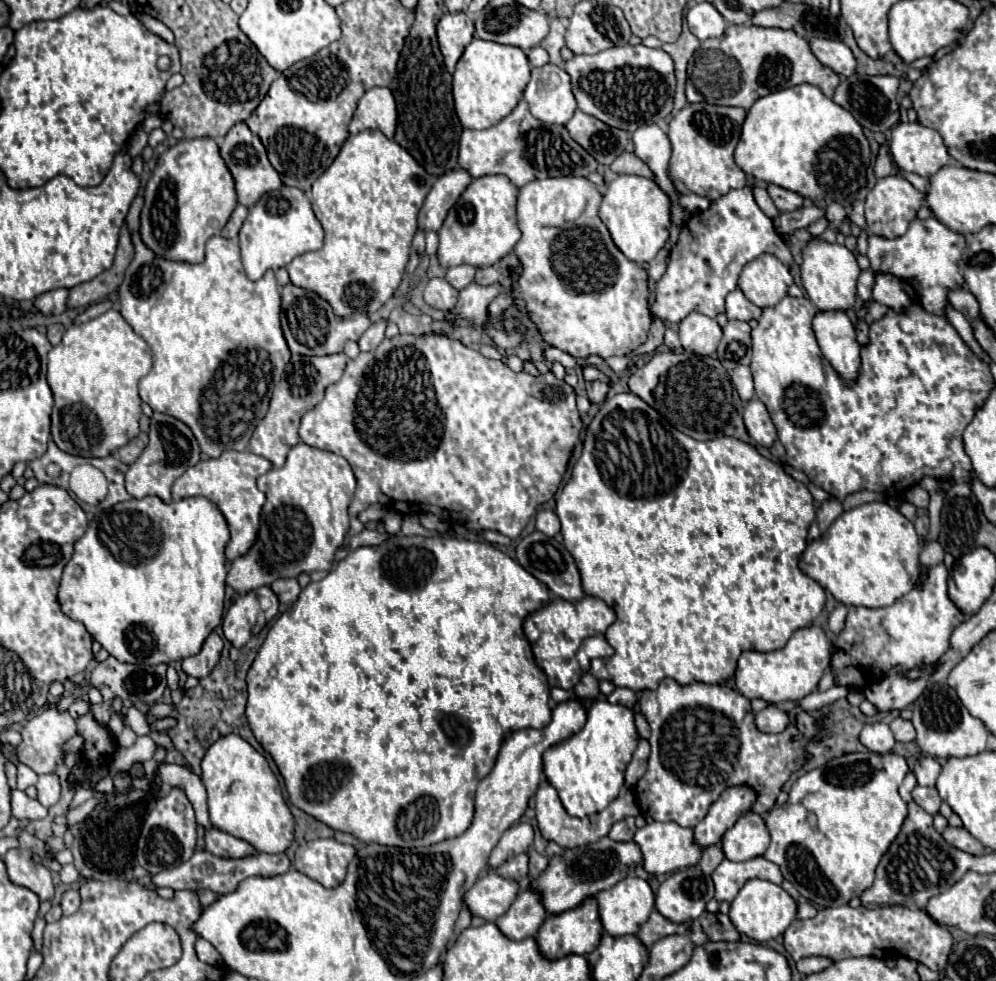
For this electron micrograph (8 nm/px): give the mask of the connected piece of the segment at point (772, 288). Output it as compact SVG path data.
M760 255L744 267L738 287L746 299L750 299L760 309L766 309L784 299L792 283L794 279L786 265L782 265L774 255Z

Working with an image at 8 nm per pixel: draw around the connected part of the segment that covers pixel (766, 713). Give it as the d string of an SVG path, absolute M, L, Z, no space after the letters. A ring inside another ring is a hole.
M766 707L754 715L754 725L762 733L782 733L790 723L788 713L776 709L776 707Z

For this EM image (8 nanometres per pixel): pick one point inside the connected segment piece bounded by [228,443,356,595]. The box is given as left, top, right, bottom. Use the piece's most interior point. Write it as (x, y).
(305, 518)

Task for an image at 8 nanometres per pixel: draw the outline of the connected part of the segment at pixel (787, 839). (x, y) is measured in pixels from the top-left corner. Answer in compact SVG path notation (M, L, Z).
M864 751L864 753L848 753L848 755L842 755L842 757L836 757L832 761L828 761L824 767L818 767L818 769L812 769L812 771L806 771L802 777L798 777L794 781L794 785L790 787L788 791L788 801L778 807L776 811L770 811L768 817L766 817L766 827L770 831L770 847L766 849L764 857L772 863L776 863L784 875L786 881L790 881L802 897L806 897L812 905L818 905L818 907L840 907L840 905L846 905L852 897L860 897L860 893L864 893L864 889L868 889L868 885L872 885L874 881L874 869L876 865L880 863L880 857L888 851L888 845L896 839L896 833L900 831L900 825L904 823L904 817L908 813L906 809L906 803L904 799L900 797L898 793L898 787L904 779L904 775L908 773L908 765L906 765L906 759L896 755L896 753L872 753L872 751Z

